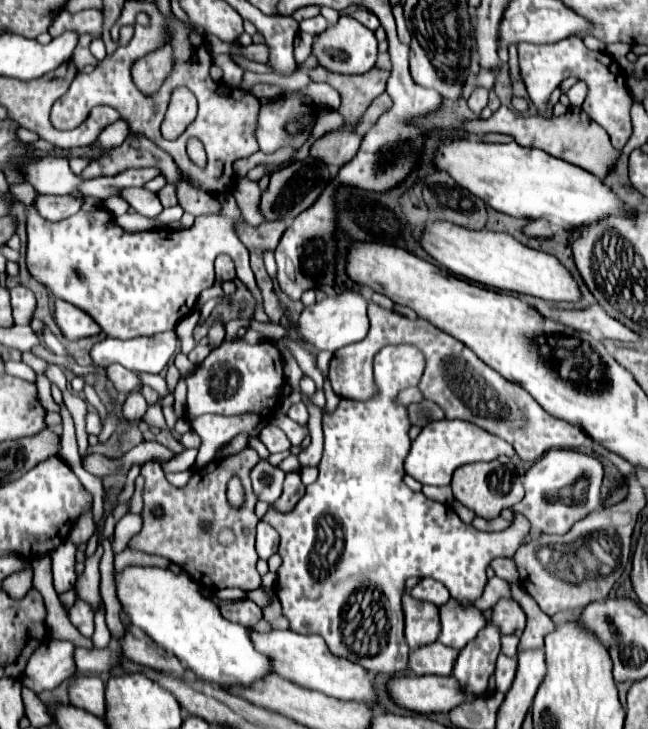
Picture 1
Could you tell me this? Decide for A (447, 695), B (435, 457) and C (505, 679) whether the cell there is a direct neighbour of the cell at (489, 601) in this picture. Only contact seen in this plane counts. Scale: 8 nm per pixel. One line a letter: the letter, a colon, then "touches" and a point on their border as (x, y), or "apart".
A: apart
B: apart
C: apart

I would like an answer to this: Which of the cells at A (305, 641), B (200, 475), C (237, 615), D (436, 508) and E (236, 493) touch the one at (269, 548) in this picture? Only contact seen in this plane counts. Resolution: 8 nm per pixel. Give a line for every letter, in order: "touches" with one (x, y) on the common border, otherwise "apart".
A: apart
B: touches (254, 540)
C: apart
D: touches (275, 530)
E: apart

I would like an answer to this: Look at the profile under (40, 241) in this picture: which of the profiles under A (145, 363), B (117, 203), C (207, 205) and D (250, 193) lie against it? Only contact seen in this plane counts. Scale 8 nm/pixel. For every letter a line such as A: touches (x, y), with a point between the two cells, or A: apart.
A: touches (138, 336)
B: touches (108, 211)
C: touches (214, 212)
D: touches (239, 207)

